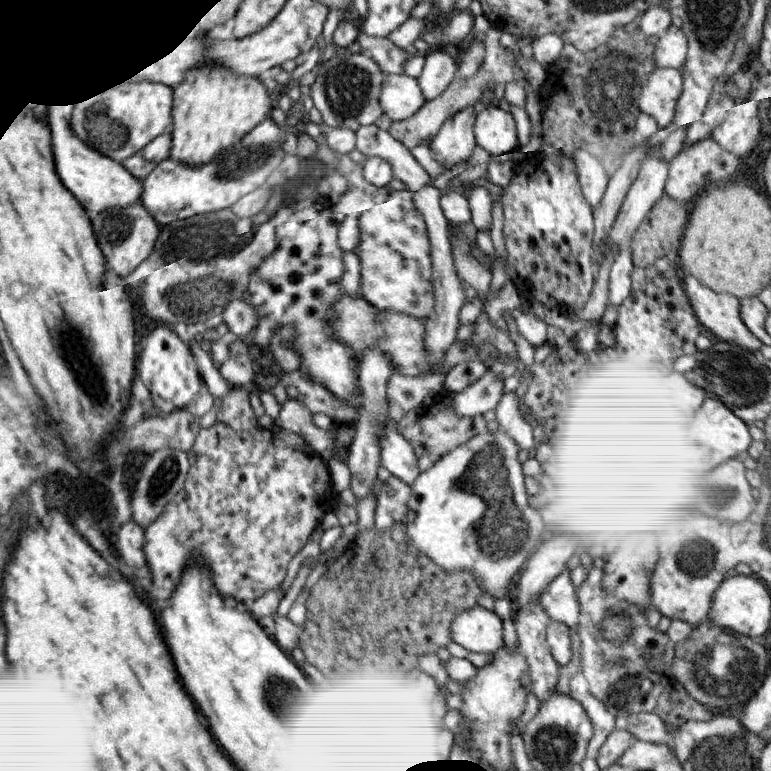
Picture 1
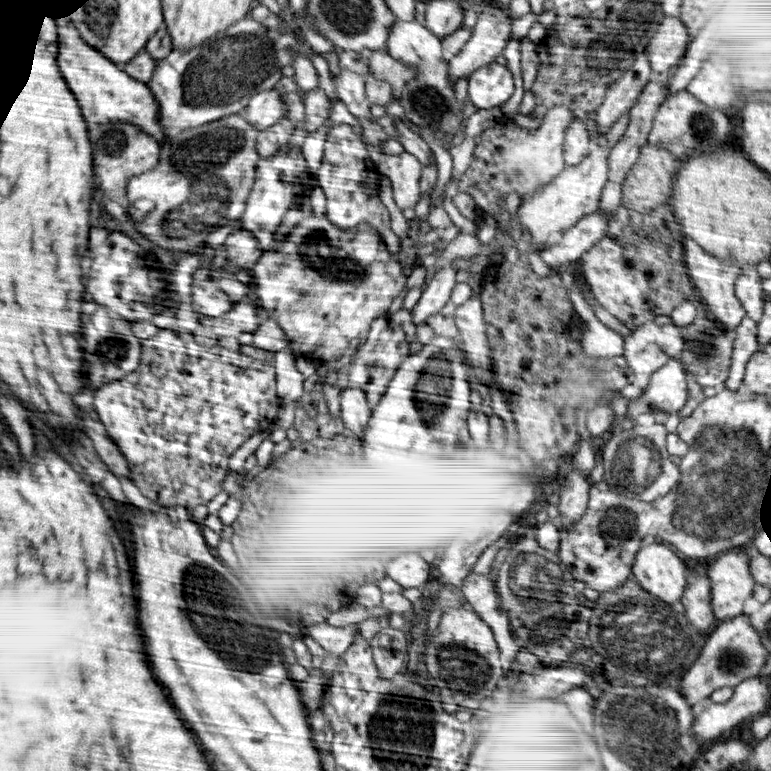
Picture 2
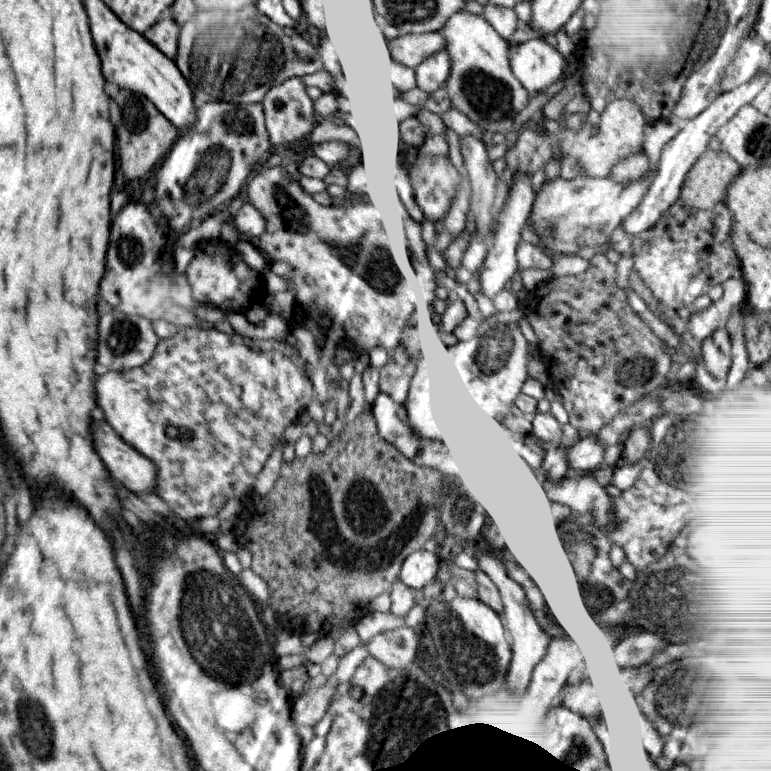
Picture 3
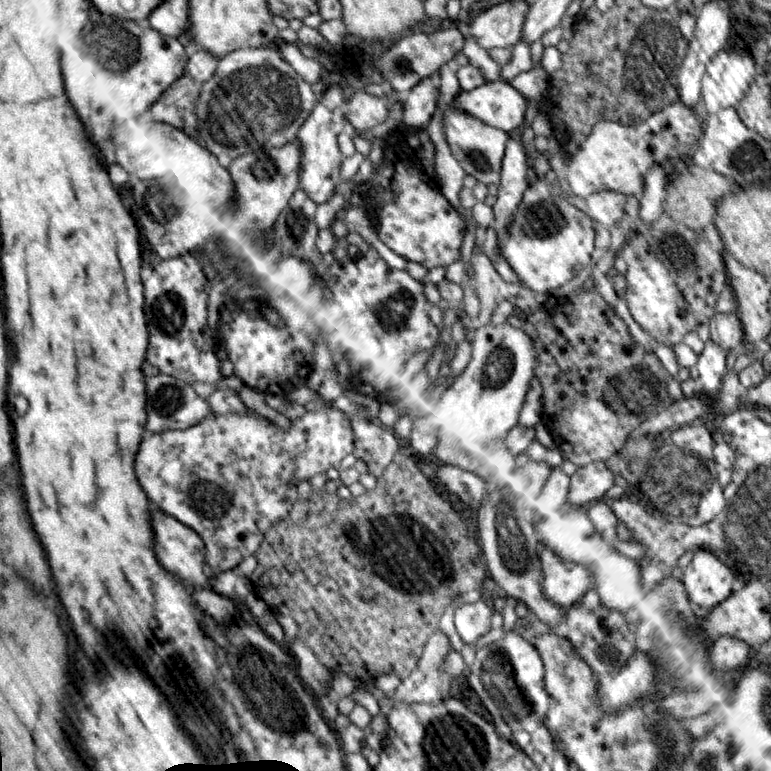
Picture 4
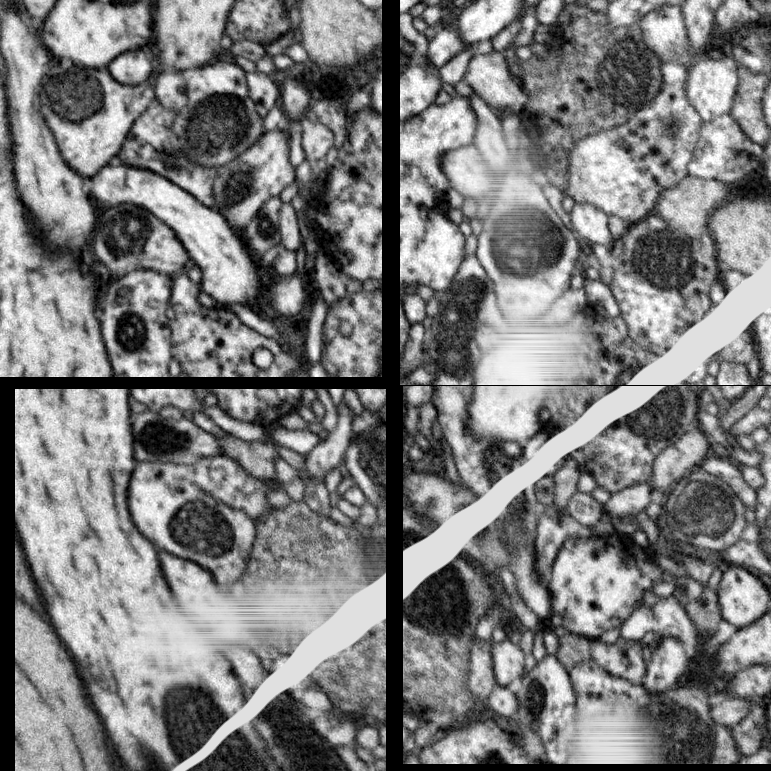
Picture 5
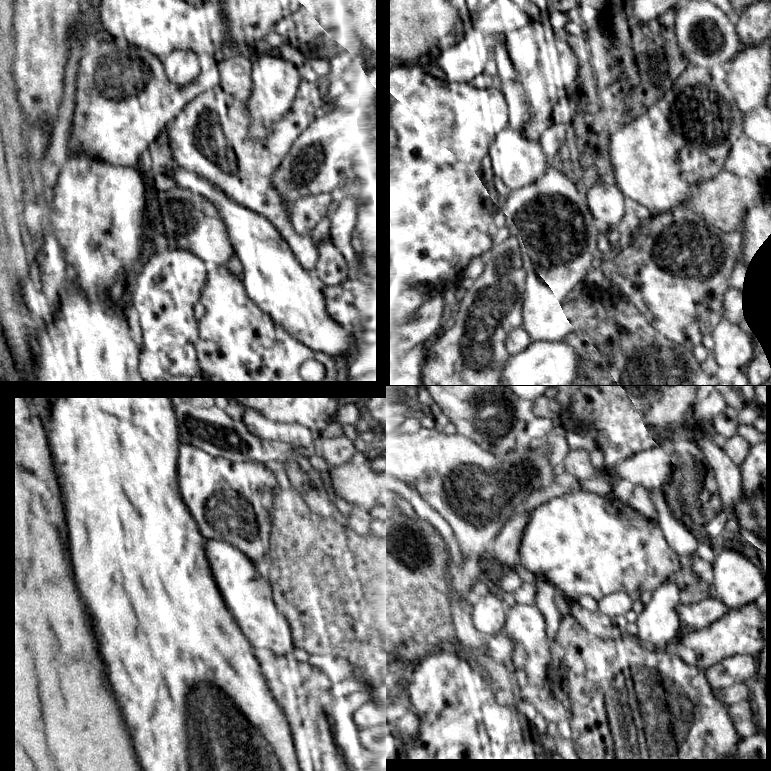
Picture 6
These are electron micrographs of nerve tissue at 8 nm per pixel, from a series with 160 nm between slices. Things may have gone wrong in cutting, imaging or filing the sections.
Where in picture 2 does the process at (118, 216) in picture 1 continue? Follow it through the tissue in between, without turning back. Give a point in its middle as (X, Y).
(122, 154)

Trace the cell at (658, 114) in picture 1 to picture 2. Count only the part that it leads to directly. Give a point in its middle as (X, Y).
(669, 43)

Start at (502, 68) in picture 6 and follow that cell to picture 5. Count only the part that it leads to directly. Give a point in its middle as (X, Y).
(489, 140)

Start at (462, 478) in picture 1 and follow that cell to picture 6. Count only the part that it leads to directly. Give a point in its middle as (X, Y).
(539, 377)

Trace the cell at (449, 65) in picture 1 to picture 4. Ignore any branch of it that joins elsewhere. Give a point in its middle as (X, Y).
(501, 27)

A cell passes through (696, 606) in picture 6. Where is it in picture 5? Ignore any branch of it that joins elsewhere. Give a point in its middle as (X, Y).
(669, 619)

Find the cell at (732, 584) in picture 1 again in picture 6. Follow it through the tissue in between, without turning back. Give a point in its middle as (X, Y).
(737, 582)

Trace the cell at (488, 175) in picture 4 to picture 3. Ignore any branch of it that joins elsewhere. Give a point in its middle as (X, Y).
(482, 85)

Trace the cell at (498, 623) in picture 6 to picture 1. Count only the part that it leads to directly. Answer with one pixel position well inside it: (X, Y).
(477, 630)

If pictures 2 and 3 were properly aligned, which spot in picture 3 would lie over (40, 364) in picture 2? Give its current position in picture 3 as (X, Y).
(39, 365)

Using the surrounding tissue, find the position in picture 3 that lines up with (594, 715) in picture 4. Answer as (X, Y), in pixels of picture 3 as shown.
(551, 666)

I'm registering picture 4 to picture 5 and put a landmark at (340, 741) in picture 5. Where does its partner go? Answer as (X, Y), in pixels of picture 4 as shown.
(318, 694)

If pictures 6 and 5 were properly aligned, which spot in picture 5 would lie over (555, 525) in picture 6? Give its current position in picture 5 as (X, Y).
(574, 566)

